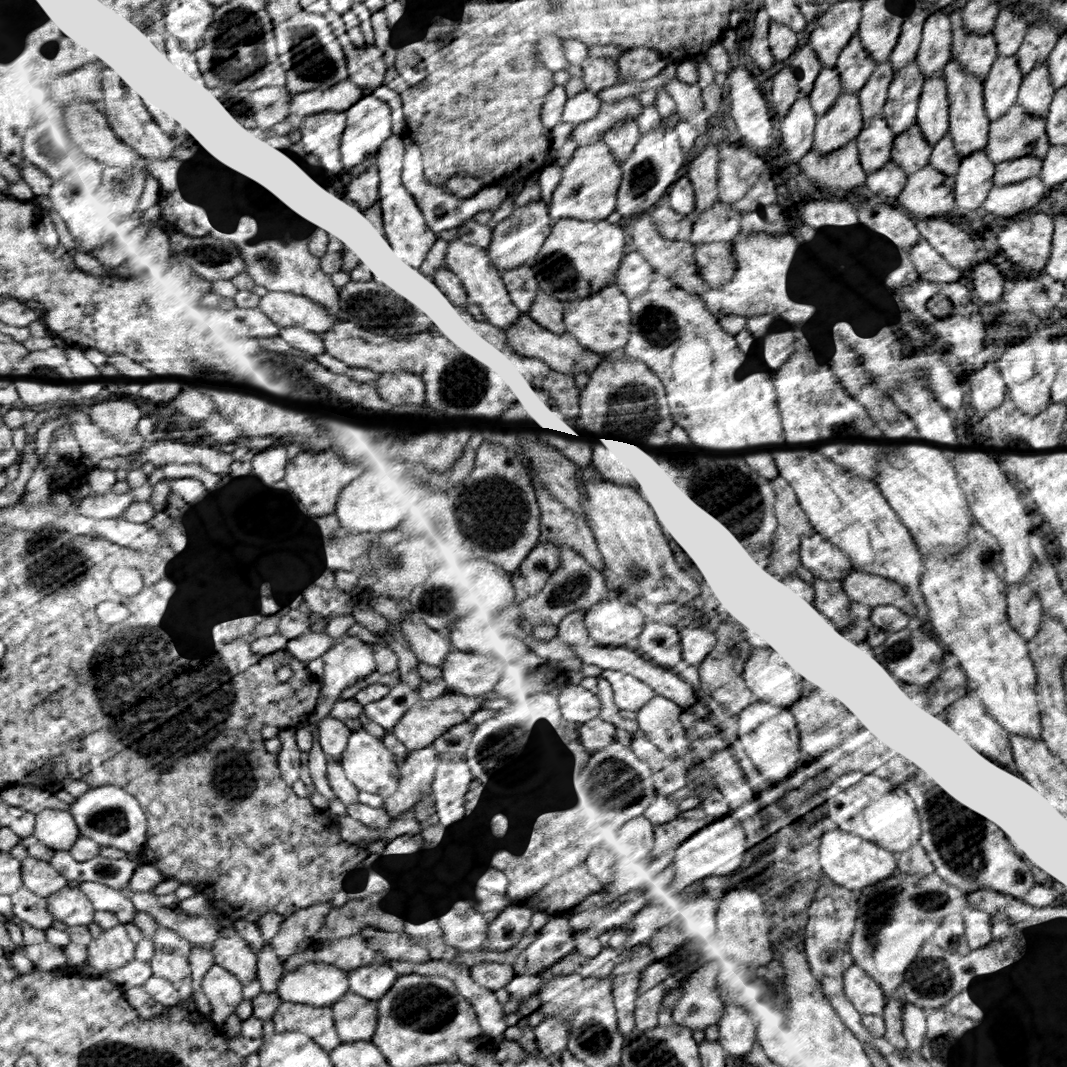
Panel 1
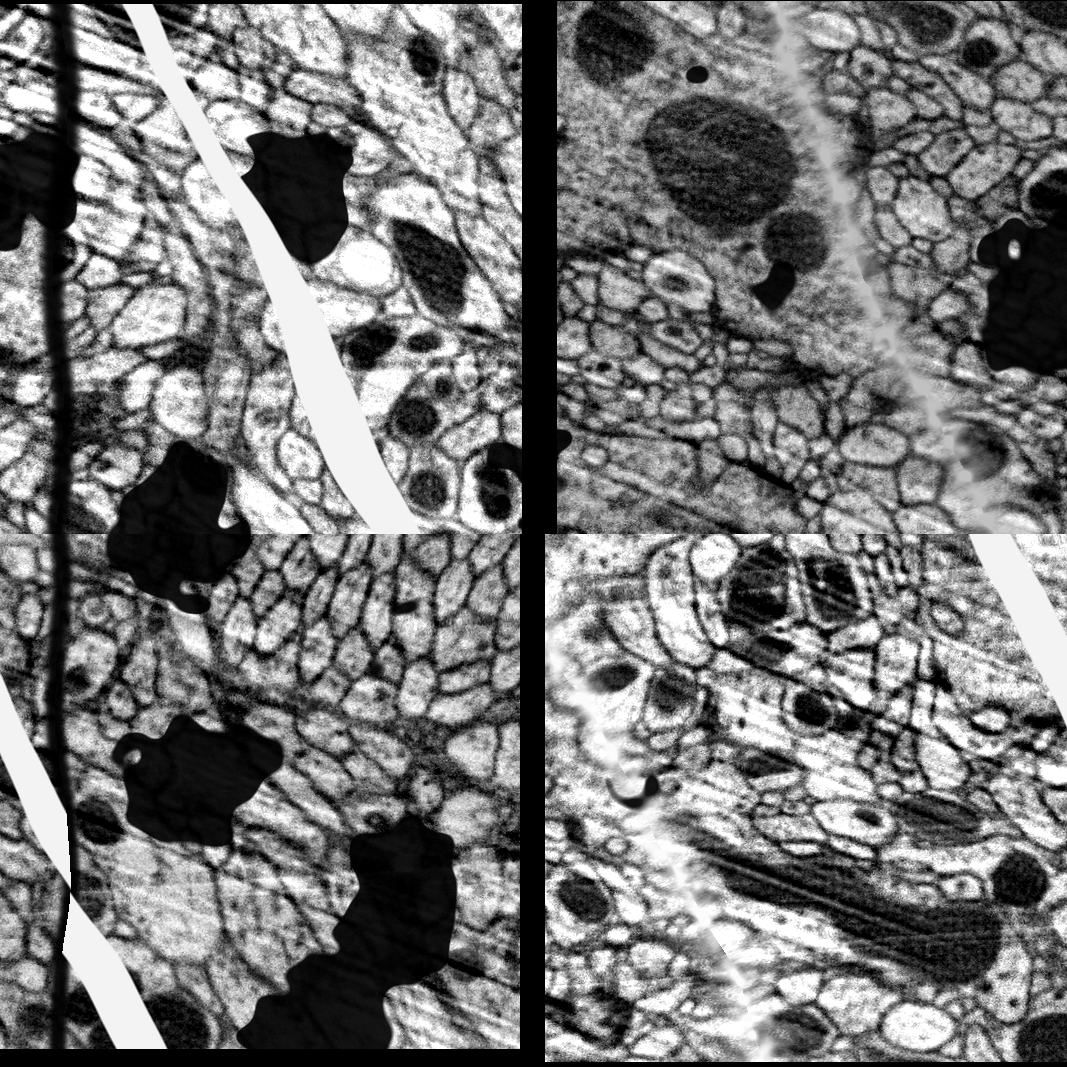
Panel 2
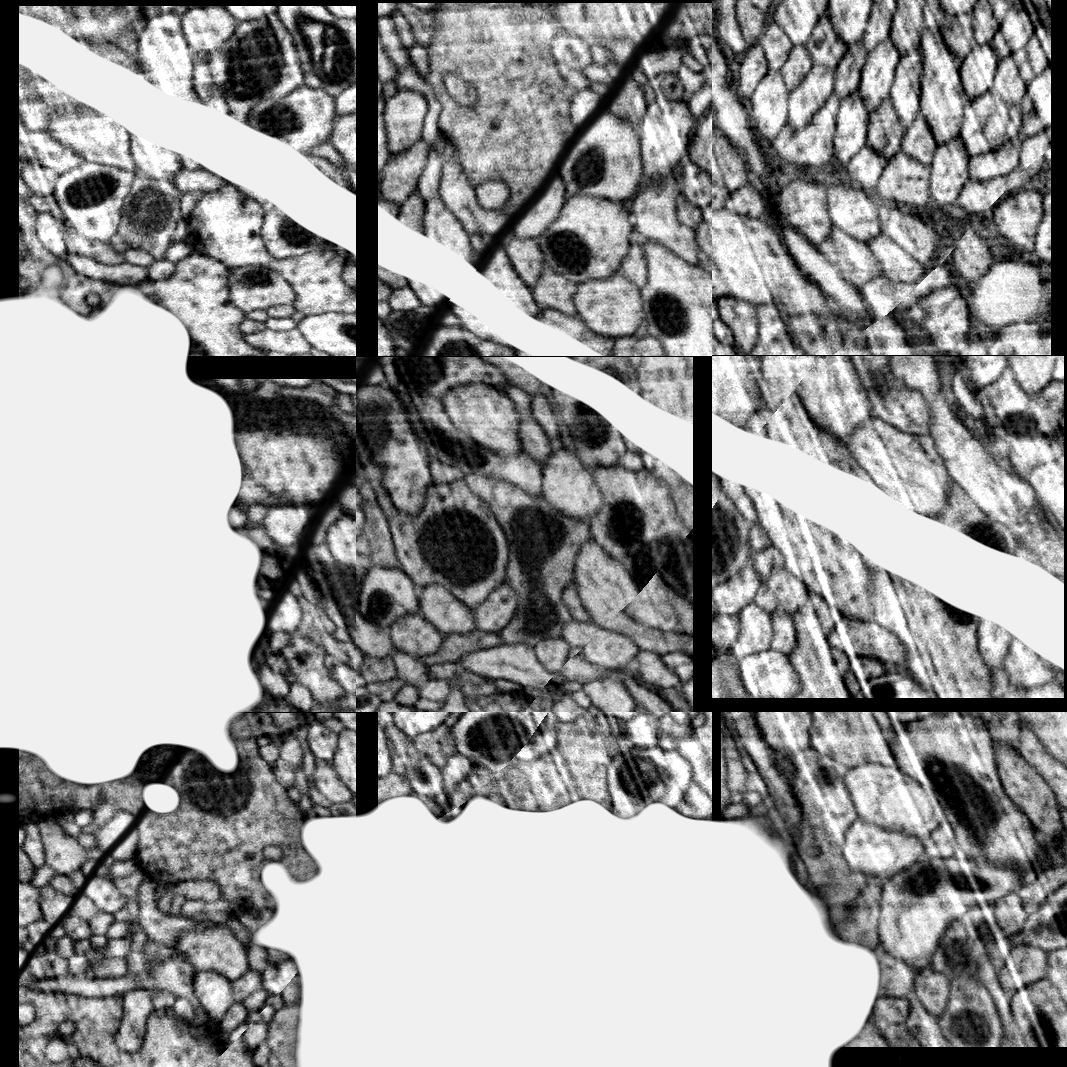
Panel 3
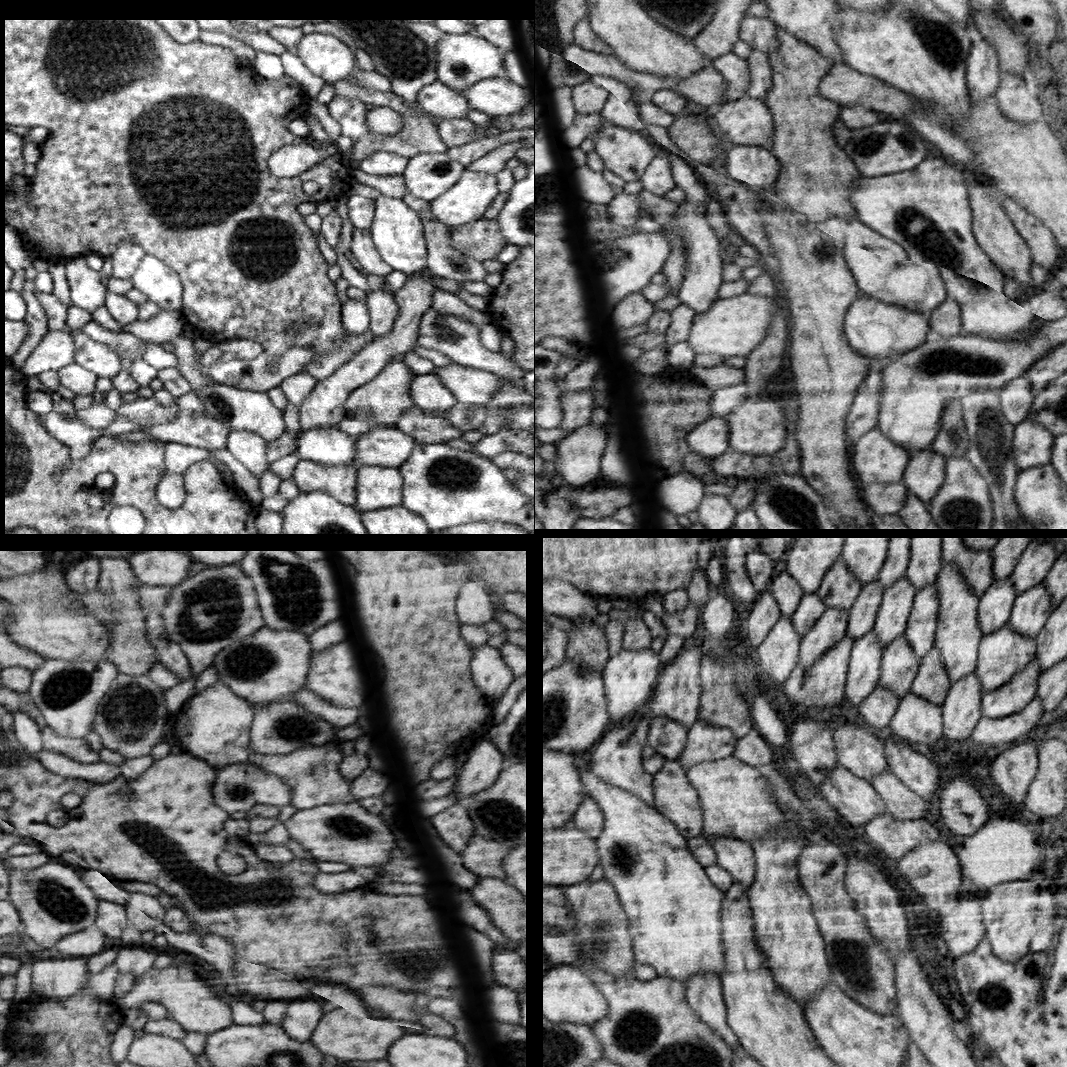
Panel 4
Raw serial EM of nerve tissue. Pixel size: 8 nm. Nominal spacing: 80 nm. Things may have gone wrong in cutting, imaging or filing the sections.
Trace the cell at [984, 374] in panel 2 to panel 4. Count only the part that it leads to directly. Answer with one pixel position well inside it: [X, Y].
[428, 393]

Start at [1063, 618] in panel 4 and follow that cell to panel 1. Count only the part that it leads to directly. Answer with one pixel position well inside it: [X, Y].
[1064, 122]

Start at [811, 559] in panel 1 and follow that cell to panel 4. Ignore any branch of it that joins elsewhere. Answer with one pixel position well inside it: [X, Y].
[760, 33]

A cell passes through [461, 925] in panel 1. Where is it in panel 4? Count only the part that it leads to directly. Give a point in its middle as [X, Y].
[472, 386]

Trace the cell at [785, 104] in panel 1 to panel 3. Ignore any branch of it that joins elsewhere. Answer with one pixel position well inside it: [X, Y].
[755, 65]

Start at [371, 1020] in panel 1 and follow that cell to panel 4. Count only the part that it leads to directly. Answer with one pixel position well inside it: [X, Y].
[381, 487]

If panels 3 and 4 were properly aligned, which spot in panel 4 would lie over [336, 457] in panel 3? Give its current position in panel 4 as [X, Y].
[318, 935]

